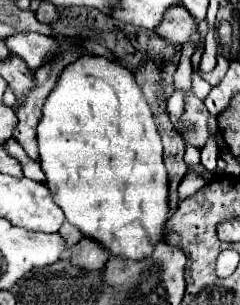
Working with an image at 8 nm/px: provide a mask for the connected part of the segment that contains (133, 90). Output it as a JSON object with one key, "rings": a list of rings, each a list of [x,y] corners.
{"rings":[[[82,54],[76,62],[68,64],[62,74],[58,76],[56,88],[50,92],[50,96],[44,102],[42,108],[42,120],[38,124],[38,152],[40,152],[40,166],[46,174],[46,186],[52,192],[54,202],[64,210],[66,220],[70,224],[74,224],[76,228],[80,228],[82,236],[94,238],[98,240],[102,246],[106,246],[110,250],[110,254],[122,254],[130,260],[140,260],[152,254],[152,246],[154,242],[162,240],[166,234],[166,212],[168,212],[168,174],[162,162],[162,140],[158,136],[156,130],[156,122],[154,122],[154,114],[136,82],[136,76],[130,68],[126,68],[120,60],[112,60],[112,58],[104,58],[104,56],[92,56],[92,54]]]}

